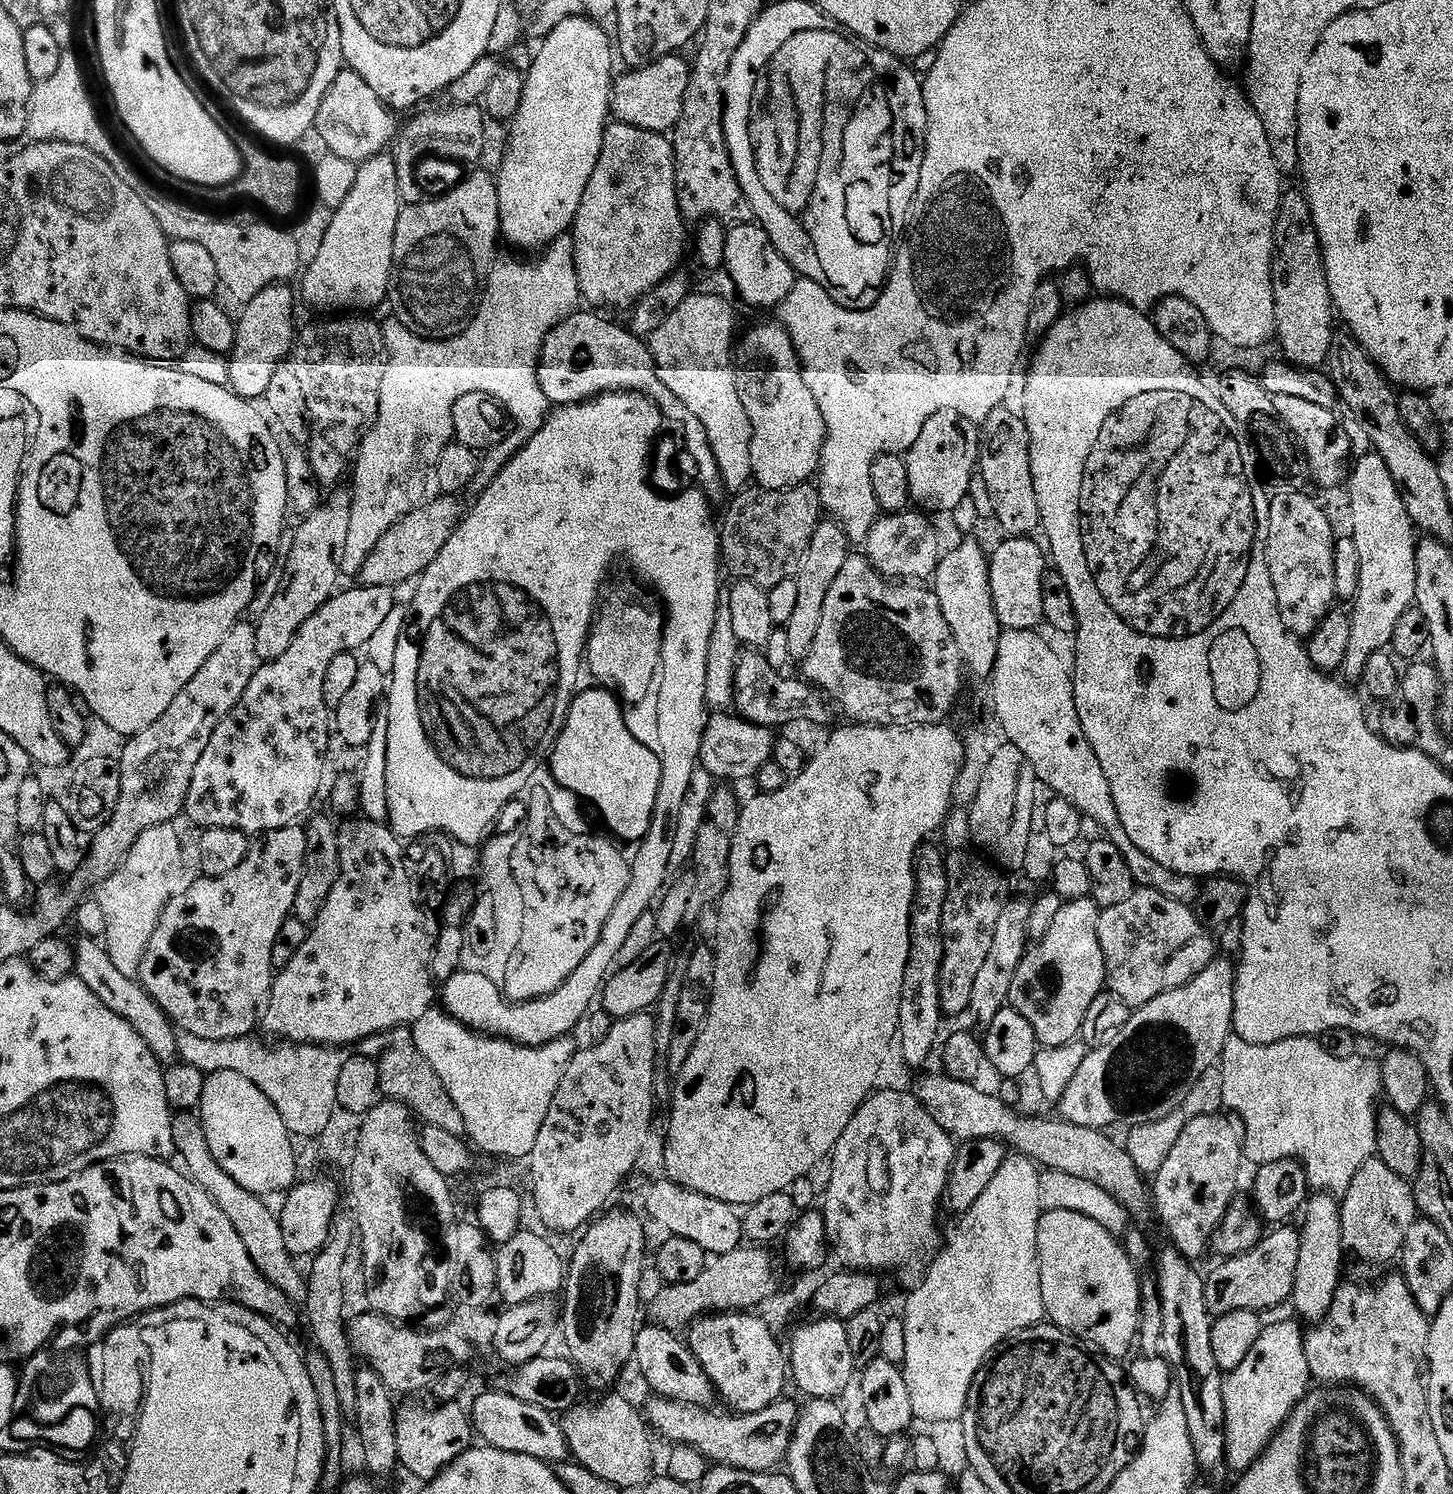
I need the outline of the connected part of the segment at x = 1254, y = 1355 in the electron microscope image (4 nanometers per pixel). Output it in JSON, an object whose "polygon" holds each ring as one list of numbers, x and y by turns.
{"polygon":[[1282,1320,1268,1323,1261,1329,1258,1341,1246,1356,1241,1366,1227,1373,1223,1384,1223,1401,1226,1405,1227,1467,1244,1473,1254,1461,1268,1448,1269,1442,1276,1436,1278,1429,1288,1420,1289,1414,1296,1408,1296,1404,1309,1391,1312,1379,1309,1374,1309,1362,1306,1359,1303,1327,1299,1321]]}

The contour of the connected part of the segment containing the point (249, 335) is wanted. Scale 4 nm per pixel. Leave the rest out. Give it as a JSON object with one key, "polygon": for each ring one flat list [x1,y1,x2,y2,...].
{"polygon":[[273,286,259,292,254,299,243,305,244,313,236,320,236,344,230,353,232,361,228,364,228,376,232,379,231,387,237,393,247,394,252,398,263,398,270,386,270,378,274,378,274,370,281,362,289,359,293,351,298,325,292,321,292,292,284,287,288,286]]}

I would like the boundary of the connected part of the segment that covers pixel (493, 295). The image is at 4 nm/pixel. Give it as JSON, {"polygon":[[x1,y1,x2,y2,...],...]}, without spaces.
{"polygon":[[556,242,547,252,548,257,537,266,536,272,532,268,508,268,500,273,497,271,496,285,489,292,487,289,483,293,474,315,467,321,469,324,466,330,456,335,449,344,430,342,408,330,403,332,401,342,392,340,387,343,377,418,363,433,354,454,356,462,354,464,353,461,352,464,354,476,350,485,352,504,349,533,340,555,340,573,343,577,359,577,364,562,380,538,413,509,414,500,408,479,418,468,420,448,426,442,436,439,441,432,453,433,452,408,458,398,465,397,468,393,486,392,502,405,505,413,515,423,517,420,520,424,536,426,549,415,550,401,540,384,538,371,540,351,549,332,581,307,582,297,580,284,576,280,576,261,571,247,567,243]]}

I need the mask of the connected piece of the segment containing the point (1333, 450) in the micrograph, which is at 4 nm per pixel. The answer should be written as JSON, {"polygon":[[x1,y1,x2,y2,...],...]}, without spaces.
{"polygon":[[1277,396,1275,415,1279,417,1285,428,1290,429,1292,435,1296,437,1301,449,1303,459,1306,461,1307,471,1312,472,1312,476,1324,488,1336,488,1345,483,1346,473,1350,468,1350,458,1348,455,1352,452,1353,437,1346,434,1341,417,1336,417,1337,414,1333,409,1326,406,1314,406,1314,402,1306,402,1306,398,1296,398,1294,396]]}

